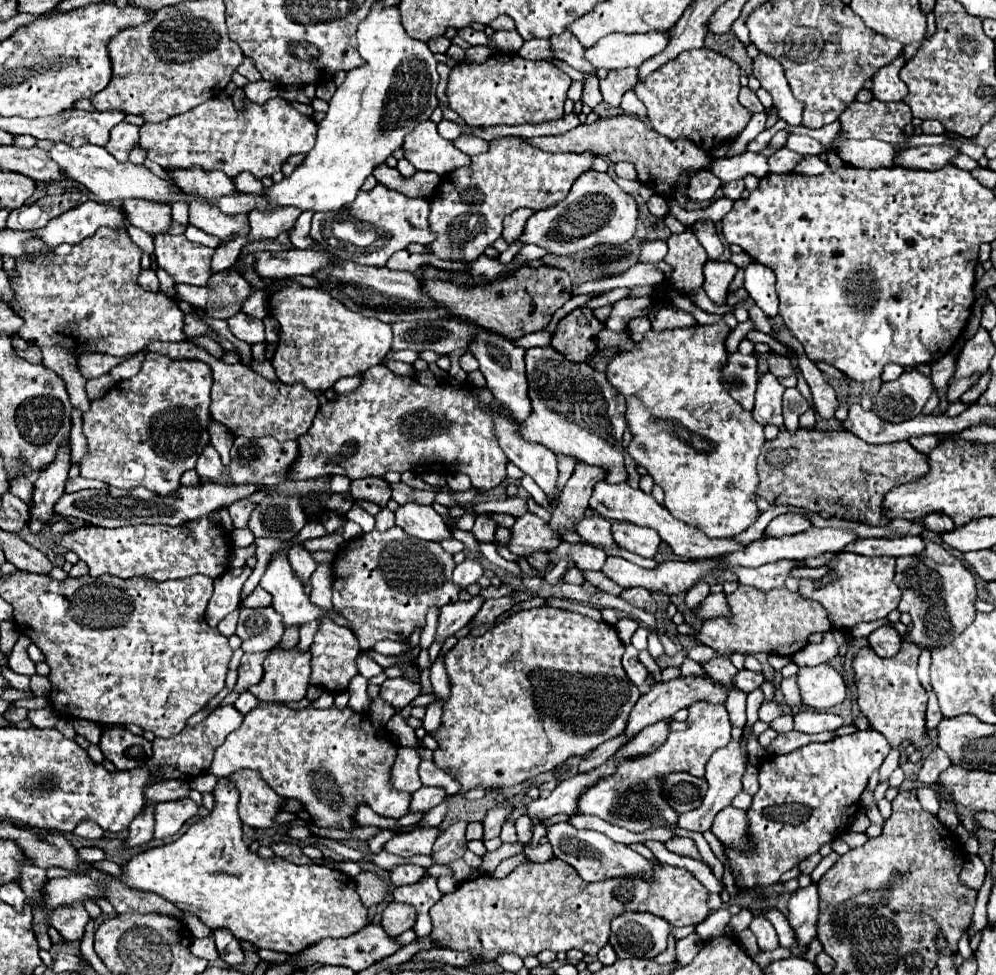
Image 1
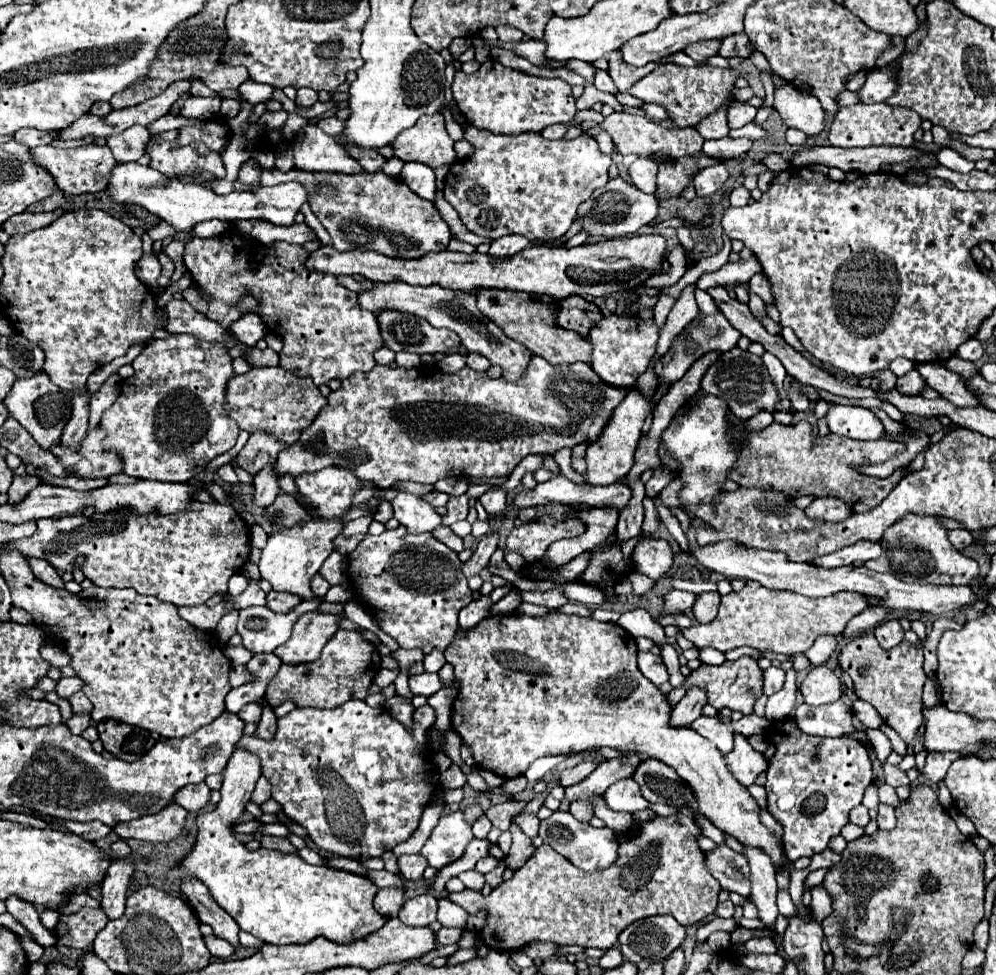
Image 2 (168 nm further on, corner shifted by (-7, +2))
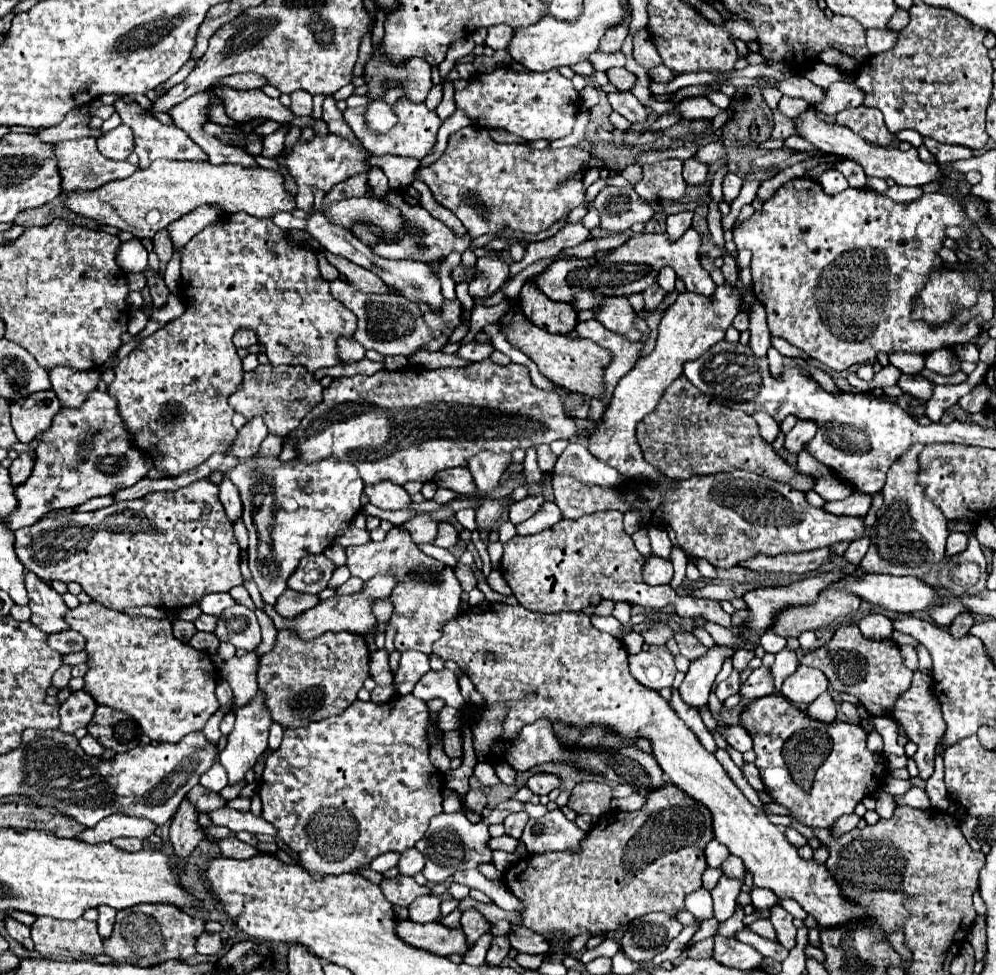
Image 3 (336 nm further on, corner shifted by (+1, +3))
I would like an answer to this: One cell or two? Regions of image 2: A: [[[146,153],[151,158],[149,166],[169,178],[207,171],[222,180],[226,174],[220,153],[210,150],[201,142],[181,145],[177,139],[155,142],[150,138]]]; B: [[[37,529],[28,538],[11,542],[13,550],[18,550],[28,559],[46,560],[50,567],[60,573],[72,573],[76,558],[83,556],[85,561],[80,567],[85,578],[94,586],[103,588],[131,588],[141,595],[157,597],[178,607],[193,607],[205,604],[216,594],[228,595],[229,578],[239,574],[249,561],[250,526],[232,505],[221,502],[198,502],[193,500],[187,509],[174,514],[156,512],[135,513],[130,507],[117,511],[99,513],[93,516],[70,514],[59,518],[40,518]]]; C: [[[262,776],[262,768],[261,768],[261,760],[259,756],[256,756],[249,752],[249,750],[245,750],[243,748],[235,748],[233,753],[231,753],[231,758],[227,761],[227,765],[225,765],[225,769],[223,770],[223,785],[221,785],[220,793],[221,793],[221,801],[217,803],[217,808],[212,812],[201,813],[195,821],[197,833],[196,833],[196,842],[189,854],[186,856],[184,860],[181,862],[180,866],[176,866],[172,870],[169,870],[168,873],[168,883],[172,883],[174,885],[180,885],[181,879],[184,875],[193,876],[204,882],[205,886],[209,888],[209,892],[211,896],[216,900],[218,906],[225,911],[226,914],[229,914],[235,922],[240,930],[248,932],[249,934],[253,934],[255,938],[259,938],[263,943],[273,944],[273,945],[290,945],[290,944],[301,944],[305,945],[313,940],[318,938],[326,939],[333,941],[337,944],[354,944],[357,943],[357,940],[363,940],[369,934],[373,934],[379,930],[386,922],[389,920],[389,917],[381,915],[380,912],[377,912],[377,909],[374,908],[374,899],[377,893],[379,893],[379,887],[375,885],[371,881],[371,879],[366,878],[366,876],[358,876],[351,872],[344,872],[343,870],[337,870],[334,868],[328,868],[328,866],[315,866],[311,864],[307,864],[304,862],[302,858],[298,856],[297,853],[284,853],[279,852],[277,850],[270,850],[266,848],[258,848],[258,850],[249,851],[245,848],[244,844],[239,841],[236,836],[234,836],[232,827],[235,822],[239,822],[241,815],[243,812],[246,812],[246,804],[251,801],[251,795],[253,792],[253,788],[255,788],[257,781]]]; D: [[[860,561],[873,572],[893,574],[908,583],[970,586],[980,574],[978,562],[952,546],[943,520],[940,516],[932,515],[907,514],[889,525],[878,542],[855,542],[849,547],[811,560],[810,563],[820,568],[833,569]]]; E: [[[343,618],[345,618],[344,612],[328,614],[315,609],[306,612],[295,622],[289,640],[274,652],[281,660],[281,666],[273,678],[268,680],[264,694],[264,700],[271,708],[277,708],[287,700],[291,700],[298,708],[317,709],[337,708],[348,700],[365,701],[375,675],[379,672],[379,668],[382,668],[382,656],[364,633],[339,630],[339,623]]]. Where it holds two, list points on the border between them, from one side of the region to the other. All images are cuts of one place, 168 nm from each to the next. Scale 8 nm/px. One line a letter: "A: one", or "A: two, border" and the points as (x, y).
A: one
B: one
C: one
D: two, border (877, 543), (881, 546), (881, 553), (875, 558), (864, 562)
E: two, border (338, 629), (324, 644), (319, 655), (312, 661), (293, 664), (281, 663)

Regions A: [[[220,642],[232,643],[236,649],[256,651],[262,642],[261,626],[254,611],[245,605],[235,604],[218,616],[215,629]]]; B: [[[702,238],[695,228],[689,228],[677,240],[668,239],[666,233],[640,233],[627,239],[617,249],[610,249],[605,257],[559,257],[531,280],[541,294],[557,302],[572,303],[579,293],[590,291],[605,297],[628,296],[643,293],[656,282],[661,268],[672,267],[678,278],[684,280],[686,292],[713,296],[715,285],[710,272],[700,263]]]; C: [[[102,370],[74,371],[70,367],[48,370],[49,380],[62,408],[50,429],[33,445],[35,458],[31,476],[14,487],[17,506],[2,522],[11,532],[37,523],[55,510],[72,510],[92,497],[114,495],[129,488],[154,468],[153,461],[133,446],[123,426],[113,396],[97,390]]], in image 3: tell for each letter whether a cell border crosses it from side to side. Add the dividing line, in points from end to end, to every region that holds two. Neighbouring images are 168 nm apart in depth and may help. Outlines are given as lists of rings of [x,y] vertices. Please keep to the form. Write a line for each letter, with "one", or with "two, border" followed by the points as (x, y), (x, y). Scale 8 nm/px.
A: one
B: one
C: two, border (96, 390), (91, 390), (80, 406), (76, 408), (62, 407)

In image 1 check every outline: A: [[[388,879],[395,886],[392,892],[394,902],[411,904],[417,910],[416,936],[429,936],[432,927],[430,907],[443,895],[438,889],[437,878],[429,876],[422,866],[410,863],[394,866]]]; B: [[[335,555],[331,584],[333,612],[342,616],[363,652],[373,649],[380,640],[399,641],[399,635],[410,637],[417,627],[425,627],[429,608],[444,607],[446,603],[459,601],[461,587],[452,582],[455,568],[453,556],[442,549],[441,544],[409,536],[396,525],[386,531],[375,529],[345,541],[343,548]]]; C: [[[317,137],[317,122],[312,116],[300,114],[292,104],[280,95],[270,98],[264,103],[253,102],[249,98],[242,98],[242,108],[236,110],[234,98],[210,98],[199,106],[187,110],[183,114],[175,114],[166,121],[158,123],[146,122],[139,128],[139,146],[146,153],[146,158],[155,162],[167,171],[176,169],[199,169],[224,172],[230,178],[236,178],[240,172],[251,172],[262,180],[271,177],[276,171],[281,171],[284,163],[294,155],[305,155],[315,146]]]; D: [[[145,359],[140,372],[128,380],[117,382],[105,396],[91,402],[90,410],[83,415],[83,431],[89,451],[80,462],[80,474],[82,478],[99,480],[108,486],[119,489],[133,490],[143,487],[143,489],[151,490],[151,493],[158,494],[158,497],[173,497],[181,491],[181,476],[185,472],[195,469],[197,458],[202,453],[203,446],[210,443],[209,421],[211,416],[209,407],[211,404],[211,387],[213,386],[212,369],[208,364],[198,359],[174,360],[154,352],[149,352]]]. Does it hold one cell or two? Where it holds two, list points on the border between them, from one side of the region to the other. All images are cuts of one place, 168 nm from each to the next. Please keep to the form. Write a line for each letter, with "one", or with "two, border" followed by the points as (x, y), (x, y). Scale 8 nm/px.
A: two, border (426, 872), (414, 883), (395, 887)
B: one
C: one
D: one

